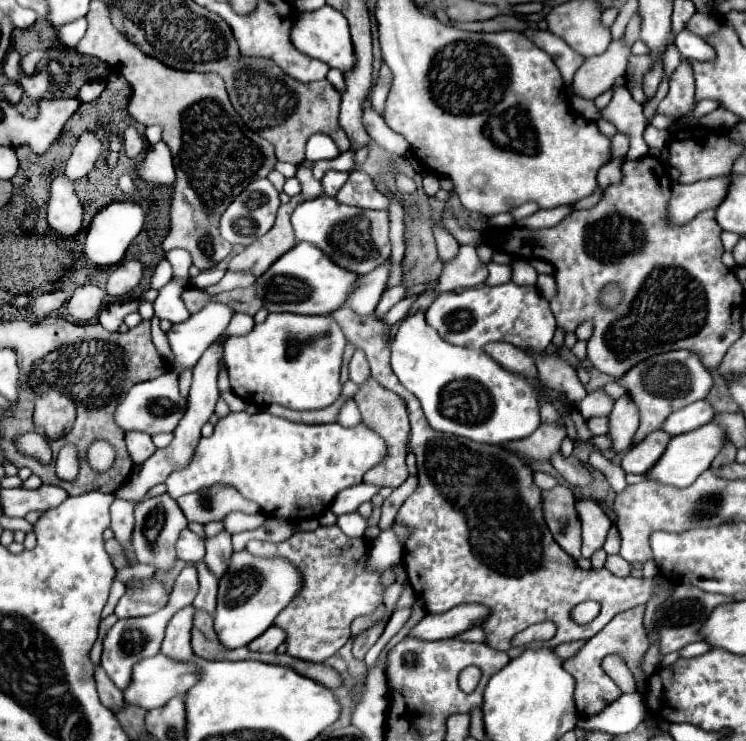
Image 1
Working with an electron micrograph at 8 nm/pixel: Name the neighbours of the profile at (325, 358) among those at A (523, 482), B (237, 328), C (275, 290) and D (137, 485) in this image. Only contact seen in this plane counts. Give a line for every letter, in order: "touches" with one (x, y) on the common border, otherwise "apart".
A: touches (339, 326)
B: touches (238, 335)
C: touches (299, 313)
D: touches (222, 350)

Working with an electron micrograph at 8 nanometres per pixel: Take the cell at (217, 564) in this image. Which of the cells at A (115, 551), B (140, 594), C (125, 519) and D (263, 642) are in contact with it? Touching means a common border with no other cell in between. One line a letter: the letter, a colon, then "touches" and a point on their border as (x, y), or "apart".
A: apart
B: apart
C: apart
D: apart

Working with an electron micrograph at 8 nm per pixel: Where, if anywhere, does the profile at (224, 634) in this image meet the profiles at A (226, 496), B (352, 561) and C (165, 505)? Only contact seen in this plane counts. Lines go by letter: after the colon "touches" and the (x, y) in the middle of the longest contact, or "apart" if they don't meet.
A: apart
B: touches (292, 565)
C: apart

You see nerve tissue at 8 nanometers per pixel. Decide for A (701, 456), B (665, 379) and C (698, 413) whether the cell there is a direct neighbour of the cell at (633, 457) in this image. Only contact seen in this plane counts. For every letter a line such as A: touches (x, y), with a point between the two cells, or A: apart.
A: touches (660, 456)
B: touches (645, 436)
C: touches (666, 431)

